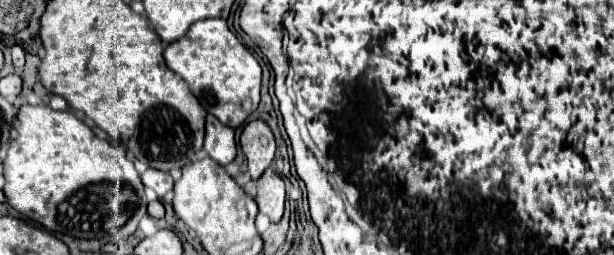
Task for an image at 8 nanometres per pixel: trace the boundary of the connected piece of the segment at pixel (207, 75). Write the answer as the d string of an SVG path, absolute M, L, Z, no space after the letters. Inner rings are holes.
M199 20L191 24L185 36L167 44L163 58L179 74L199 104L225 126L237 128L259 104L261 66L235 38L225 20ZM249 102L249 104L247 104Z

